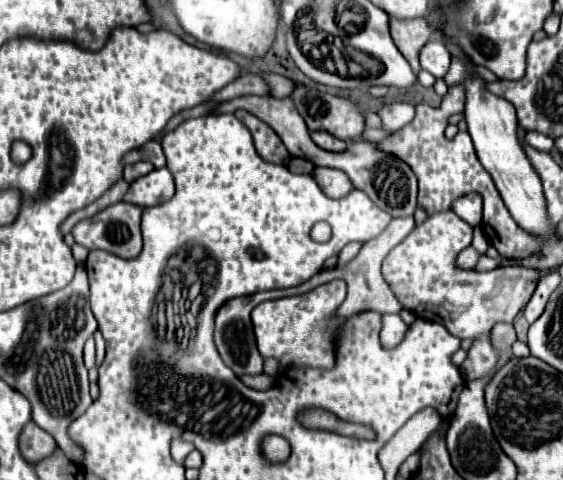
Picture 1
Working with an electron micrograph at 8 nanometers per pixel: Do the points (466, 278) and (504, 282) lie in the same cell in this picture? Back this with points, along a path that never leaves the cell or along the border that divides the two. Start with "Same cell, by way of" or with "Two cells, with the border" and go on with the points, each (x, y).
Same cell, by way of (492, 274)

